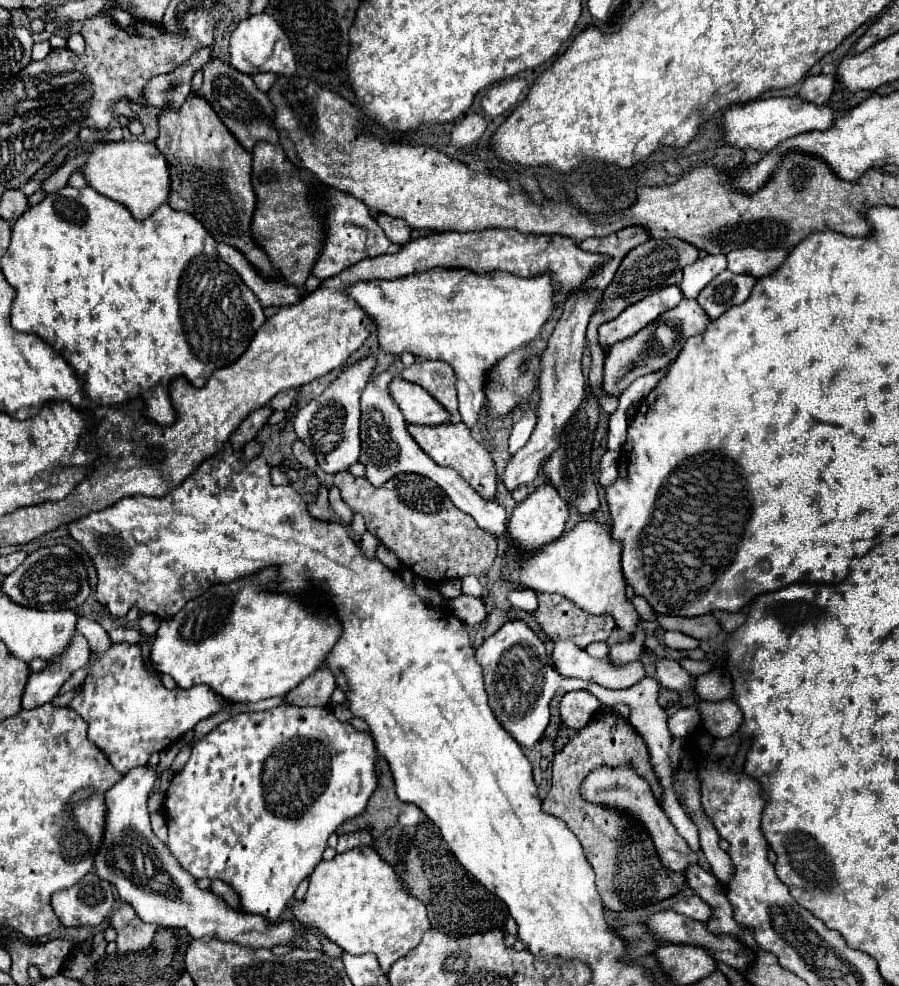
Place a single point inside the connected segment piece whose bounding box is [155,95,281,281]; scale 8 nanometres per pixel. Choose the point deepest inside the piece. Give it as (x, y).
(210, 172)

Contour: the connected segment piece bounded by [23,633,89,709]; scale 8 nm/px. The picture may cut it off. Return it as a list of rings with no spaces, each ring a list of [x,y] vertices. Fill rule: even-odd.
[[[77,633],[73,635],[73,643],[69,643],[69,651],[59,655],[57,659],[49,659],[47,667],[41,671],[31,671],[25,691],[23,691],[23,709],[41,707],[51,701],[61,685],[89,661],[89,645],[87,639]]]

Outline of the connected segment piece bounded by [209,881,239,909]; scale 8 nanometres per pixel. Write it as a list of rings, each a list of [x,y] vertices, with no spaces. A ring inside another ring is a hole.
[[[213,881],[209,889],[211,889],[215,895],[219,895],[229,907],[239,909],[239,907],[237,907],[237,905],[239,905],[239,897],[237,897],[237,893],[235,893],[227,883],[223,883],[223,881]]]

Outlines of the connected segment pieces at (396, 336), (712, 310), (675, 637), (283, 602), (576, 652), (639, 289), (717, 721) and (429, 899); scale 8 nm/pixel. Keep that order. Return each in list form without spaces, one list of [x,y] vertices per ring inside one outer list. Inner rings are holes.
[[[431,269],[429,273],[417,273],[395,281],[363,281],[349,287],[349,295],[373,317],[379,333],[381,349],[393,355],[413,353],[415,357],[441,359],[455,371],[455,387],[459,393],[461,421],[471,429],[477,423],[479,411],[485,403],[483,377],[489,367],[501,361],[507,353],[533,341],[541,327],[551,319],[555,311],[555,285],[551,273],[537,277],[515,277],[507,273],[475,275],[469,271]]]
[[[731,271],[719,273],[697,297],[701,309],[709,315],[709,319],[717,319],[733,305],[743,303],[755,285],[755,277],[751,275],[735,275]]]
[[[667,631],[665,633],[665,647],[677,649],[677,651],[681,651],[681,649],[697,649],[699,647],[699,641],[695,641],[693,637],[675,633],[675,631]]]
[[[269,567],[249,579],[237,579],[229,585],[213,585],[201,597],[191,599],[177,615],[161,621],[151,645],[151,663],[157,673],[171,675],[181,689],[191,689],[193,685],[203,683],[227,703],[249,703],[285,695],[285,691],[291,691],[317,671],[325,663],[329,649],[337,643],[341,623],[335,621],[335,617],[329,619],[327,613],[321,613],[321,609],[315,609],[313,605],[307,607],[299,597],[261,591],[259,585],[273,581],[275,573],[275,567]]]
[[[569,641],[555,643],[553,661],[561,675],[589,679],[607,689],[627,689],[645,677],[641,661],[615,665],[609,655],[593,659],[585,649]]]
[[[649,239],[645,241],[643,245],[631,249],[625,259],[621,261],[613,281],[609,283],[609,287],[603,291],[603,297],[601,301],[597,303],[597,309],[589,321],[589,327],[587,327],[587,343],[589,343],[589,349],[591,351],[591,367],[589,373],[589,387],[590,390],[596,393],[601,407],[605,413],[613,415],[615,409],[617,409],[617,399],[615,397],[609,397],[605,395],[605,392],[602,389],[602,380],[603,380],[603,365],[604,365],[604,352],[599,343],[597,343],[597,329],[601,323],[605,321],[611,321],[615,319],[623,309],[627,309],[629,305],[641,301],[643,297],[663,289],[663,287],[669,287],[669,285],[677,285],[681,283],[681,277],[683,277],[683,267],[689,265],[689,263],[695,263],[699,257],[699,251],[681,241],[681,239]]]
[[[699,699],[696,708],[707,719],[707,725],[715,737],[729,737],[743,723],[743,713],[739,705],[729,699],[719,703],[707,703]]]
[[[383,757],[375,759],[375,773],[379,779],[375,795],[369,799],[361,815],[337,827],[337,835],[365,829],[365,827],[371,829],[375,837],[377,853],[381,855],[383,861],[395,867],[395,873],[401,879],[403,887],[409,893],[413,893],[413,897],[425,903],[431,927],[447,935],[471,935],[471,933],[485,933],[489,929],[503,929],[509,919],[507,907],[499,897],[489,893],[477,879],[467,877],[465,869],[461,867],[461,863],[455,859],[455,855],[443,841],[439,829],[431,821],[425,821],[423,827],[403,827],[397,821],[403,803],[395,795],[391,769]],[[461,881],[469,881],[469,883],[461,883]]]

